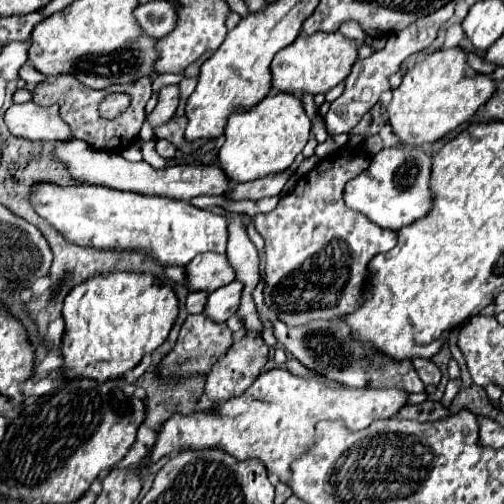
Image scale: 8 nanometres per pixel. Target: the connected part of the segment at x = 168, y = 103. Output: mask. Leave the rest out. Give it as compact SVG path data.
M175 85L163 87L163 89L161 89L159 103L157 103L157 107L155 107L155 113L151 113L151 115L147 117L151 129L167 123L167 121L173 117L175 109L177 109L177 103L179 103L179 87L175 87Z

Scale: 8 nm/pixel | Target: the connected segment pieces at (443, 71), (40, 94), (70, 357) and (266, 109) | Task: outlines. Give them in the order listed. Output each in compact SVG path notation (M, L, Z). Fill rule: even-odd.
M445 49L435 51L435 55L427 55L419 61L411 71L403 75L403 81L397 89L393 89L393 99L385 109L387 123L401 143L407 145L423 145L435 143L471 121L471 117L487 103L487 99L495 93L495 81L489 75L481 75L467 65L465 51L461 49Z
M61 73L51 81L37 83L35 89L33 89L33 99L31 101L41 105L41 107L49 107L49 105L57 103L59 105L59 115L69 125L73 137L87 141L95 149L117 153L117 151L127 149L139 137L139 131L141 131L143 121L145 121L145 105L151 99L151 93L153 91L151 91L151 79L149 77L139 77L137 81L125 83L123 87L111 85L111 87L105 87L105 89L89 89L89 87L81 85L81 81L77 81L77 77L73 77L69 73ZM111 91L129 91L133 103L129 105L129 109L121 117L117 117L113 121L105 121L105 119L99 117L97 105L101 101L101 97L105 97Z
M109 273L91 277L89 281L73 287L65 297L63 305L63 319L65 319L65 333L61 345L63 357L63 371L77 379L89 377L93 381L109 381L113 377L123 377L125 371L139 365L145 353L153 353L169 335L173 321L177 317L177 297L169 285L159 285L147 273Z
M277 93L265 97L249 111L235 111L225 127L225 143L217 153L217 161L233 183L253 181L281 173L291 167L295 157L309 141L311 121L307 119L301 99L293 93Z

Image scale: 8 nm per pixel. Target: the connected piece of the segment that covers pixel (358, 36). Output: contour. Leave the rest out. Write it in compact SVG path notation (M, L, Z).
M347 21L345 25L341 25L339 33L341 33L343 37L351 39L351 41L357 41L357 43L363 43L363 41L365 41L365 33L363 33L361 27L359 27L357 23L353 23L353 21Z

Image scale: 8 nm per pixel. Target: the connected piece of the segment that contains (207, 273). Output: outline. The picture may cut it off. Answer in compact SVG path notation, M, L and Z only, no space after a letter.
M201 253L185 267L185 283L189 291L215 291L233 281L233 269L227 255Z

